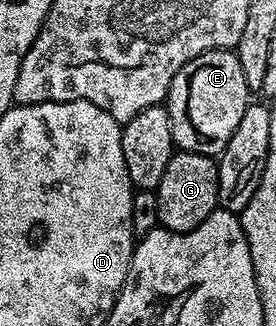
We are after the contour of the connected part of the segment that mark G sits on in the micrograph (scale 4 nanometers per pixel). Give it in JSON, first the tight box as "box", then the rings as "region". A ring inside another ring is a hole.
{"box":[155,152,219,233],"region":[[[172,152],[155,198],[162,228],[172,229],[175,233],[196,229],[219,204],[219,166],[216,158],[200,153]]]}

